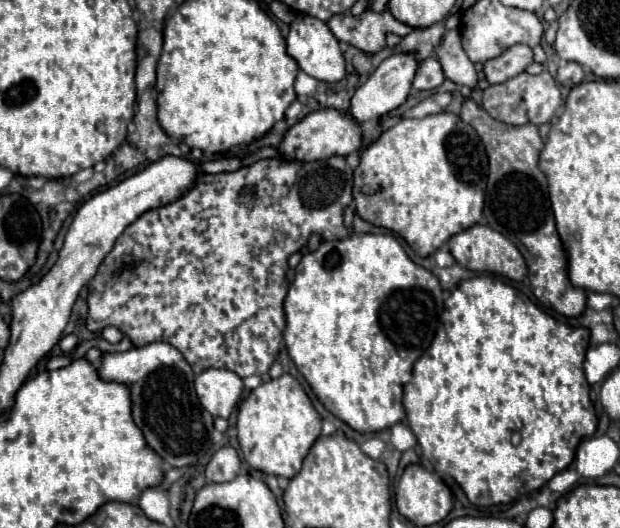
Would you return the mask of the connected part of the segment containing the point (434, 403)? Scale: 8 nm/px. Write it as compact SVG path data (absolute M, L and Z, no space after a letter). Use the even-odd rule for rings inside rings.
M476 276L476 278L464 280L445 301L440 322L442 330L436 332L431 348L426 354L422 354L420 360L414 364L414 376L404 386L406 418L408 418L408 426L412 428L412 432L418 438L422 458L426 462L430 462L438 474L452 476L460 484L460 488L466 492L468 500L476 506L510 504L510 502L518 500L520 496L528 496L528 494L540 490L558 472L560 462L562 462L562 470L566 470L572 464L580 440L586 436L592 436L598 426L598 418L596 418L594 406L590 402L590 384L586 382L586 388L584 388L586 376L584 376L582 364L584 364L584 352L588 348L588 336L590 336L588 328L570 328L568 324L564 324L564 322L552 318L550 314L546 314L544 310L540 310L532 300L524 298L516 288L512 288L492 276Z

